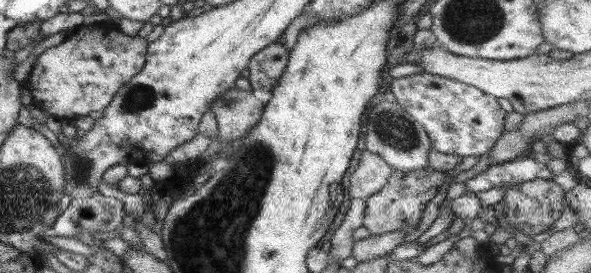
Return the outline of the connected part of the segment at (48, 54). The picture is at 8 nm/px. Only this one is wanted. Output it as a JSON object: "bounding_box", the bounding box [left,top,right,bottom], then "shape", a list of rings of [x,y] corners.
{"bounding_box":[27,25,149,119],"shape":[[[93,25],[92,28],[78,28],[76,33],[68,36],[65,41],[57,46],[48,47],[37,56],[27,83],[33,94],[35,106],[57,119],[76,119],[78,116],[102,114],[122,85],[143,69],[149,44],[147,39],[142,39],[138,35],[129,37],[120,30],[108,32],[100,25]]]}

